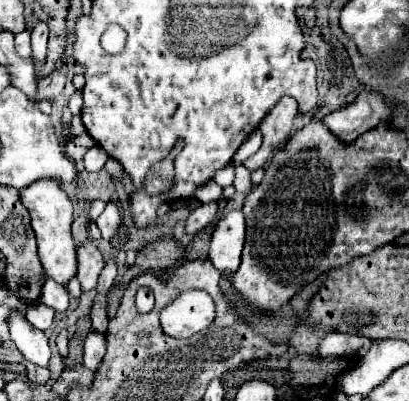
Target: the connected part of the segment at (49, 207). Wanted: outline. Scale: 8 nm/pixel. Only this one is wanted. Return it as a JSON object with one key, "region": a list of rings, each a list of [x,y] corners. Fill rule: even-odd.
{"region":[[[53,178],[37,180],[31,186],[19,190],[19,198],[23,206],[27,208],[31,216],[31,226],[37,236],[39,246],[39,260],[43,264],[43,270],[49,278],[53,278],[59,284],[67,284],[71,276],[77,272],[77,258],[75,258],[75,246],[71,240],[71,224],[73,224],[73,204],[61,184]]]}

